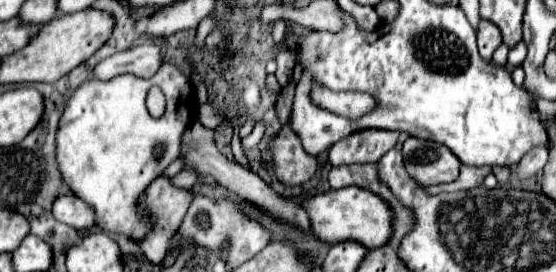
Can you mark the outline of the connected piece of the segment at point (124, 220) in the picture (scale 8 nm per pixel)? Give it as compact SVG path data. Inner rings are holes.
M164 63L150 79L136 75L118 75L108 81L84 81L68 101L58 129L58 163L64 181L70 189L96 211L96 227L108 235L124 235L136 245L152 231L154 221L148 209L142 209L140 195L148 185L164 173L164 169L178 159L184 129L190 125L196 111L194 87L188 75ZM158 85L166 97L166 111L154 119L146 111L146 93ZM182 93L186 97L182 99ZM164 141L166 151L160 159L152 155L154 145Z

